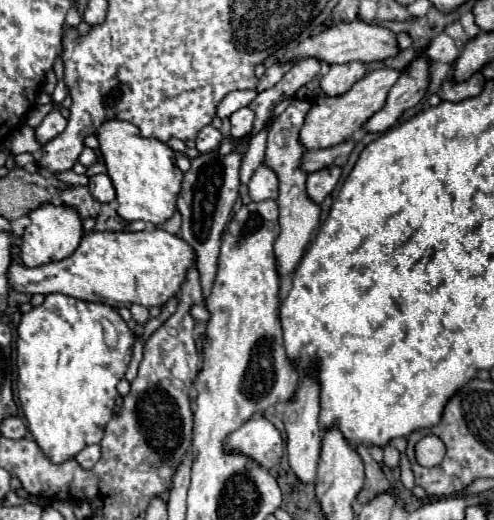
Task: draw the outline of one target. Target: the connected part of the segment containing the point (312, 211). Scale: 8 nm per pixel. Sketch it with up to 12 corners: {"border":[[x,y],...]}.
{"border":[[292,99],[268,131],[264,163],[280,181],[276,271],[290,275],[320,225],[306,197],[300,129]]}

